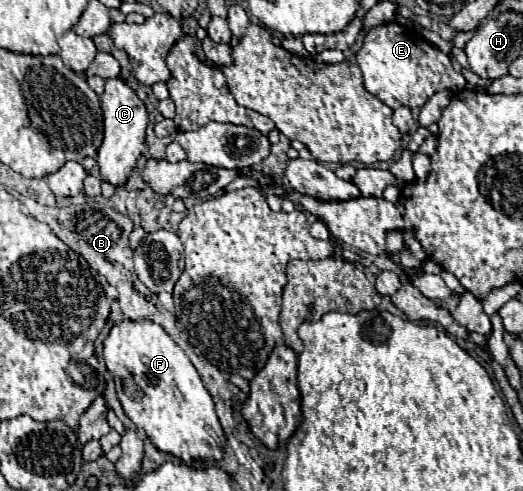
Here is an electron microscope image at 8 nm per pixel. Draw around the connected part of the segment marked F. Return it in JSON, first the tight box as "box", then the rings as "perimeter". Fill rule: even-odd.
{"box":[103,319,225,459],"perimeter":[[[123,319],[103,341],[103,359],[115,379],[115,391],[125,415],[145,429],[151,443],[179,459],[221,459],[225,433],[215,413],[213,399],[185,351],[169,333],[149,319]]]}

